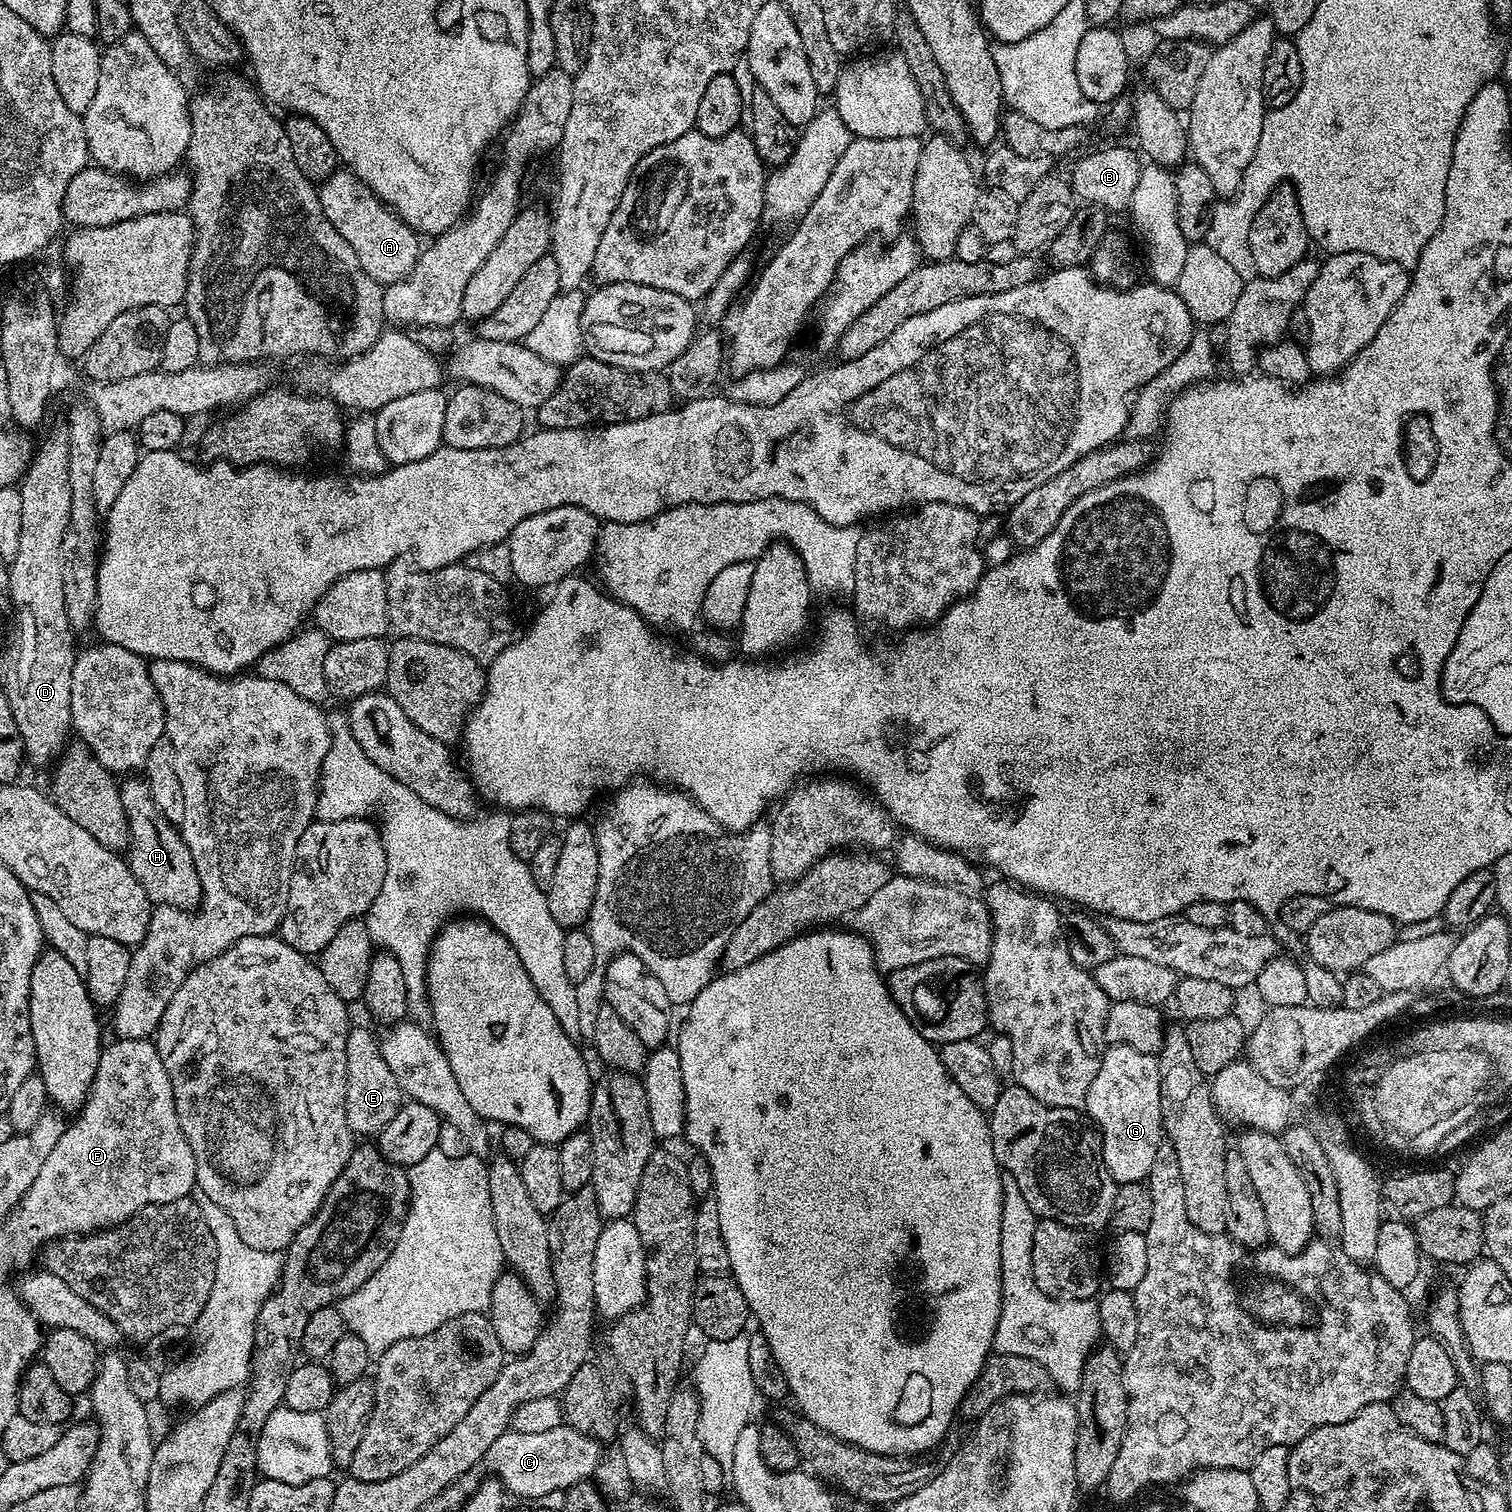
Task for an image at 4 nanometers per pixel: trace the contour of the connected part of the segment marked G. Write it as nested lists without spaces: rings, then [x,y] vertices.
[[[1134,1046],[1105,1047],[1098,1074],[1094,1074],[1094,1082],[1090,1082],[1086,1112],[1099,1129],[1104,1161],[1117,1185],[1147,1181],[1164,1126],[1157,1057],[1150,1052],[1134,1050]]]

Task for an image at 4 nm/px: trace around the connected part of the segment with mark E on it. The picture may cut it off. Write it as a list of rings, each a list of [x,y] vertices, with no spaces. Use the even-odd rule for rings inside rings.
[[[353,1027],[348,1033],[346,1042],[346,1074],[348,1075],[348,1089],[346,1102],[348,1113],[346,1122],[353,1133],[364,1135],[364,1138],[375,1137],[394,1114],[398,1114],[402,1103],[402,1093],[394,1074],[386,1064],[380,1052],[380,1041],[368,1028]]]

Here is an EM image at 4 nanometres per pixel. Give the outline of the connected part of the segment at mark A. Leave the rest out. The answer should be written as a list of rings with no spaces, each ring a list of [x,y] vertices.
[[[337,170],[319,185],[322,214],[350,242],[350,250],[358,254],[358,262],[374,282],[387,286],[405,280],[414,270],[422,251],[421,237],[387,204],[383,204],[353,172]]]

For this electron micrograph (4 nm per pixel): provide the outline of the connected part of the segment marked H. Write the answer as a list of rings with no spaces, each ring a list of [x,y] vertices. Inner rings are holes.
[[[128,778],[119,785],[122,805],[128,819],[128,847],[126,859],[128,869],[134,878],[146,890],[153,905],[174,906],[185,910],[196,910],[202,899],[202,886],[198,878],[198,870],[194,866],[194,858],[190,858],[190,850],[184,837],[180,835],[177,825],[172,824],[158,810],[154,798],[150,794],[150,786],[143,778]]]

